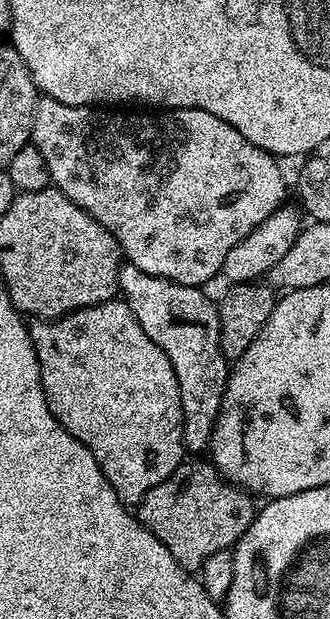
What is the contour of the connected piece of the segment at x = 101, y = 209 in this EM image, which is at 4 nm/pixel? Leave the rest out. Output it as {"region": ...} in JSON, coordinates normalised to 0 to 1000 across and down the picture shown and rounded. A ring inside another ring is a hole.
{"region":[[[118,158],[115,176],[103,181],[103,200],[91,223],[97,234],[121,241],[121,249],[133,252],[133,260],[145,267],[145,279],[161,300],[194,312],[242,338],[255,338],[339,383],[352,383],[358,397],[370,402],[379,423],[412,428],[412,435],[436,435],[436,441],[461,441],[461,447],[497,447],[509,454],[533,454],[545,460],[570,460],[603,467],[621,465],[624,456],[645,444],[658,446],[679,428],[679,415],[691,415],[691,407],[712,396],[727,396],[788,357],[824,351],[842,336],[870,326],[867,321],[867,289],[855,284],[855,276],[842,271],[845,258],[833,252],[815,250],[800,241],[764,234],[691,195],[667,195],[642,183],[618,176],[591,173],[521,173],[512,176],[455,176],[445,186],[391,186],[382,176],[300,176],[294,171],[221,173],[194,170],[167,160]]]}

